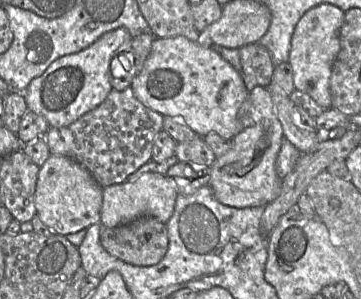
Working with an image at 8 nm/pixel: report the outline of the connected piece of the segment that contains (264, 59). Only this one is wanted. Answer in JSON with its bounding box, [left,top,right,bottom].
[238,43,275,87]

